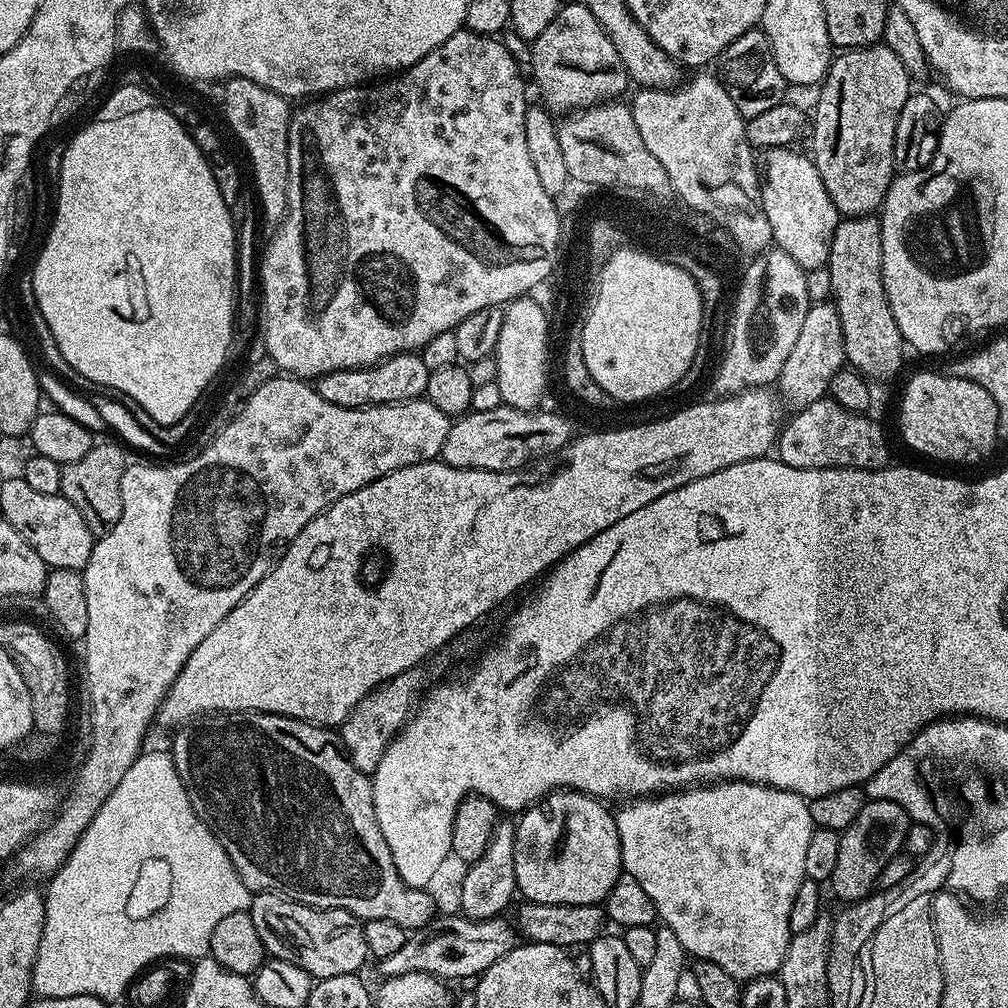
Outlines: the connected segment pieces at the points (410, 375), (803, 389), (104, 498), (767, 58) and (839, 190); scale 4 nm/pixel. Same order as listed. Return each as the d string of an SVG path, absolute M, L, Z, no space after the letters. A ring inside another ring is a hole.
M399 352L397 356L389 356L370 368L351 368L338 370L315 381L314 387L326 402L334 402L334 406L347 408L373 408L379 404L405 404L408 400L418 400L424 396L428 381L426 362L416 352Z
M827 300L817 304L809 303L802 330L798 333L798 342L794 342L794 350L790 350L790 358L786 358L786 366L782 366L778 381L783 403L787 407L789 404L792 410L799 410L810 406L810 402L825 399L827 392L824 391L833 387L837 374L845 364L842 318L838 318L835 304Z
M93 443L86 458L78 458L78 462L70 462L62 467L62 486L60 495L65 496L82 514L86 526L93 537L99 538L118 526L118 518L122 518L122 474L130 463L125 445Z
M757 26L746 30L734 42L730 42L719 54L714 64L720 85L730 94L734 106L738 106L741 116L747 118L754 114L763 114L770 106L778 106L785 99L786 82L778 70L778 62L774 62L774 54L770 50L770 42L763 28Z
M882 42L869 44L866 48L841 51L829 64L828 72L818 88L820 97L816 100L816 121L810 124L810 155L818 166L818 174L822 174L826 194L830 194L830 202L834 202L841 217L867 216L875 213L883 204L886 190L892 185L894 130L898 114L902 114L902 106L910 94L908 83L910 77L906 66L902 66L902 62L898 62L898 54L894 54L894 50Z

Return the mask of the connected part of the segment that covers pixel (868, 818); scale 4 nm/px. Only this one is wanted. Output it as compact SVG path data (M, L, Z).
M868 800L858 810L858 818L840 833L838 863L830 881L832 892L843 902L863 900L877 887L876 879L882 874L882 866L900 853L910 823L909 809L889 800Z

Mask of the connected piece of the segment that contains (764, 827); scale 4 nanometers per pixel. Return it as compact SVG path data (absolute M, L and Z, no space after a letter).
M725 780L715 784L693 786L683 790L673 790L647 798L632 798L615 813L620 839L620 863L623 871L630 874L646 890L650 902L654 902L654 910L659 923L663 927L674 930L678 942L682 942L685 953L696 960L709 960L722 966L726 974L735 980L747 982L760 976L771 976L779 973L782 958L786 954L788 944L794 933L790 930L790 906L794 903L794 894L798 894L798 886L805 880L806 849L810 843L810 834L814 827L812 815L808 809L809 801L805 797L787 792L781 788L771 788L765 784L751 784L745 780Z

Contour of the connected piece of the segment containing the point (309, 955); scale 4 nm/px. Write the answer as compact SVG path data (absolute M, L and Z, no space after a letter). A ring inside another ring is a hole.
M262 892L253 895L250 915L254 930L258 930L258 938L262 938L265 953L269 957L302 966L302 970L306 970L316 980L325 980L334 974L359 973L364 960L369 959L362 921L341 908L311 908L309 904L300 904L273 892Z

